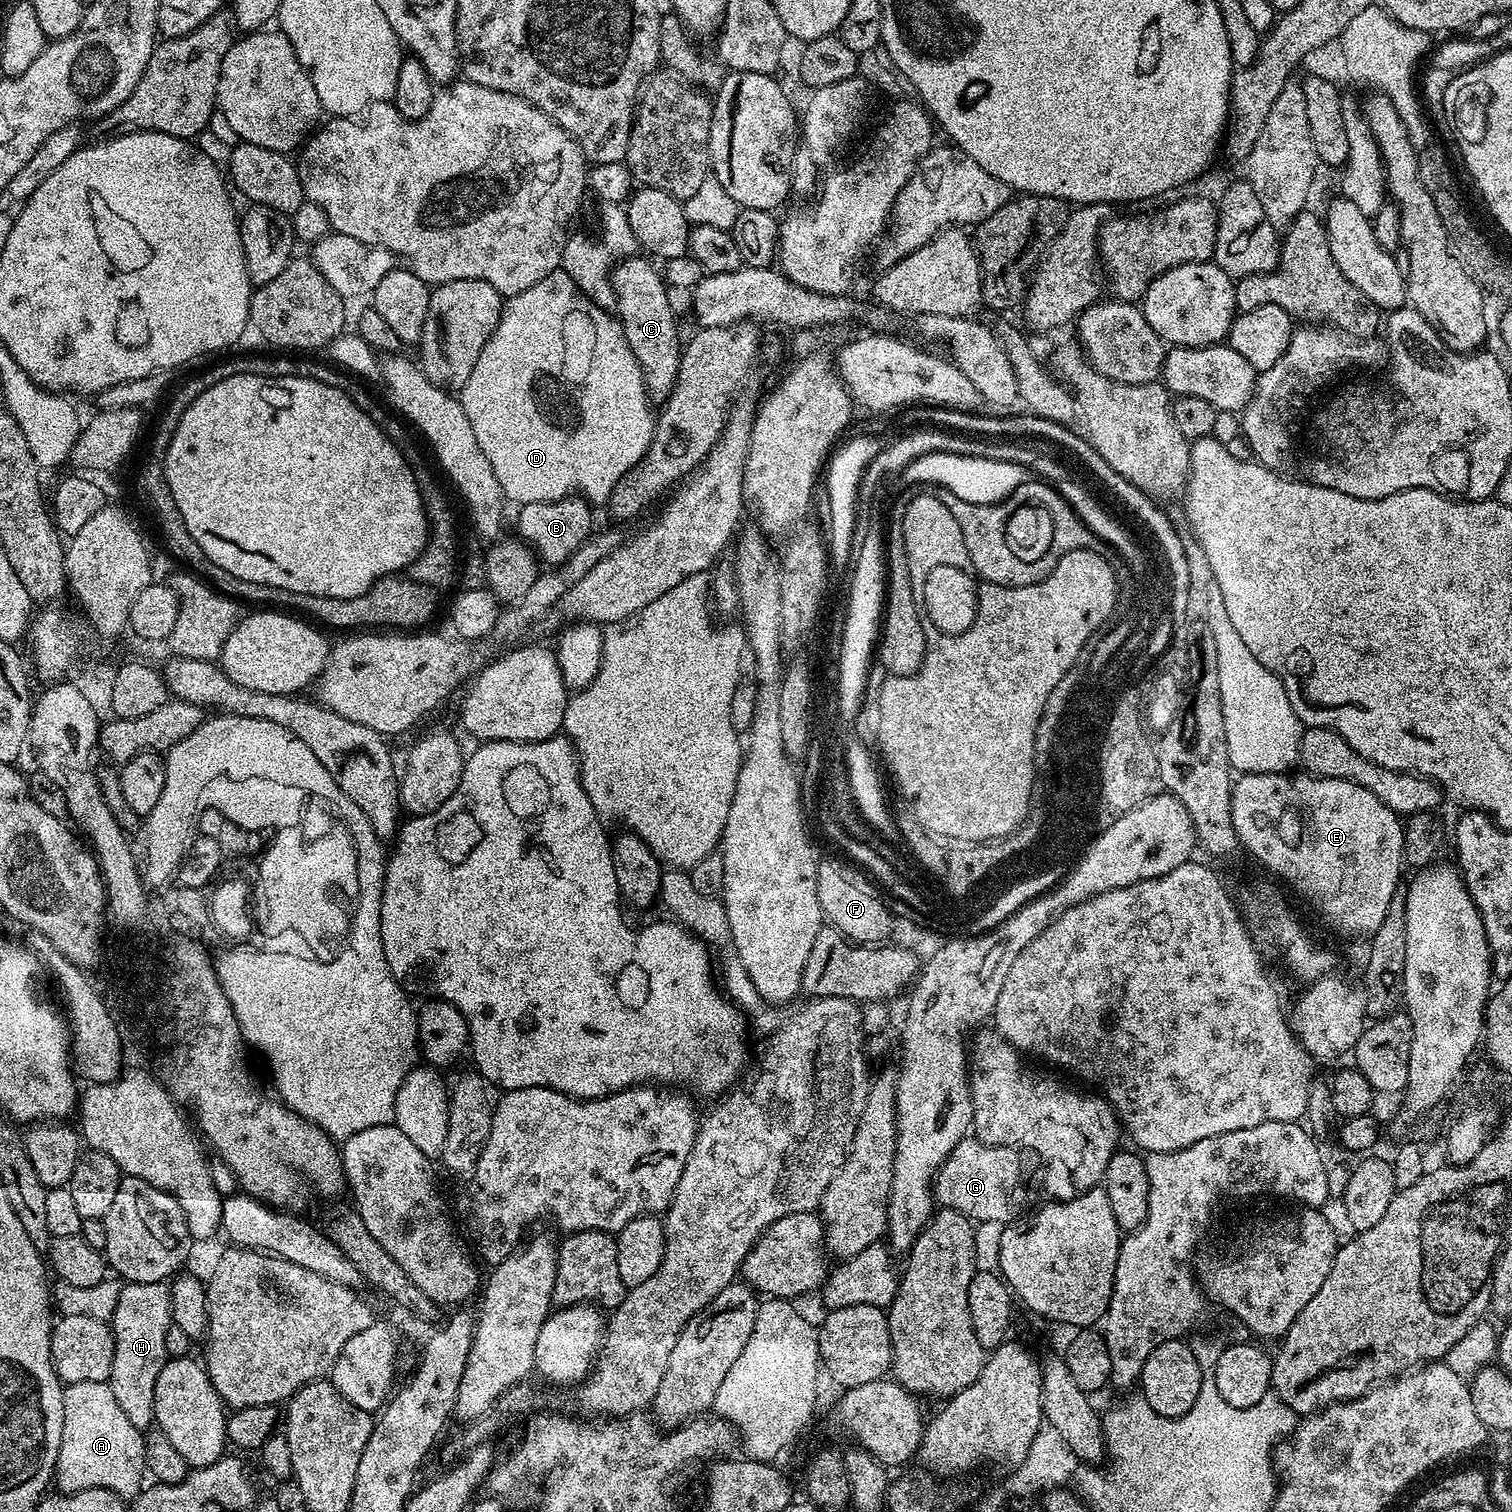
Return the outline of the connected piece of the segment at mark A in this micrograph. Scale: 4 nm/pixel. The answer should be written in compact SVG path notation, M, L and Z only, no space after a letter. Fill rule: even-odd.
M78 1382L64 1390L62 1446L56 1459L54 1484L61 1493L105 1488L125 1498L134 1498L146 1484L144 1442L141 1429L126 1418L107 1382Z

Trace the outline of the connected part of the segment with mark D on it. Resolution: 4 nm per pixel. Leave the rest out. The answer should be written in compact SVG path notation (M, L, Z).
M562 270L546 274L536 285L530 286L530 290L522 290L522 294L507 297L500 313L500 321L494 330L494 334L482 346L482 354L478 362L474 362L474 370L470 378L459 389L458 399L466 410L466 418L470 418L470 426L474 426L474 438L478 438L478 446L486 458L490 458L490 466L494 466L494 478L498 478L498 486L502 486L505 497L512 500L516 506L526 504L553 504L555 500L567 500L573 494L583 494L593 505L607 505L612 498L612 491L618 486L618 482L631 470L636 463L646 455L648 447L652 444L652 436L656 433L657 413L652 413L653 401L648 394L648 388L644 384L644 370L641 368L638 358L634 356L634 350L630 348L630 342L626 340L623 326L619 319L611 311L602 309Z

